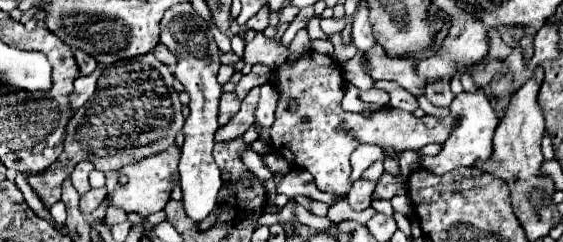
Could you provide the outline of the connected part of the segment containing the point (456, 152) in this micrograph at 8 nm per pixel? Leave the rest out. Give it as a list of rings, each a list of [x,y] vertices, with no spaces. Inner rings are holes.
[[[481,91],[459,93],[451,103],[451,115],[455,115],[459,123],[451,133],[451,137],[447,139],[447,143],[443,143],[443,151],[435,157],[419,157],[421,167],[425,167],[435,175],[443,175],[461,165],[473,167],[477,161],[487,161],[493,155],[493,133],[499,125],[499,119],[491,107],[491,101]]]

